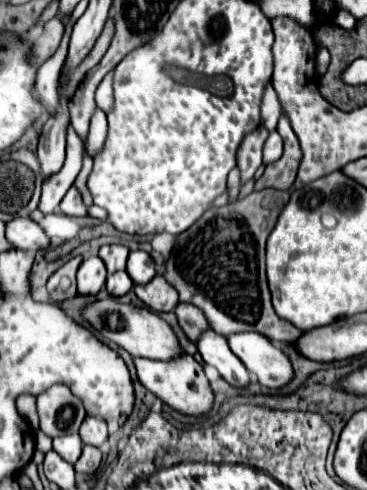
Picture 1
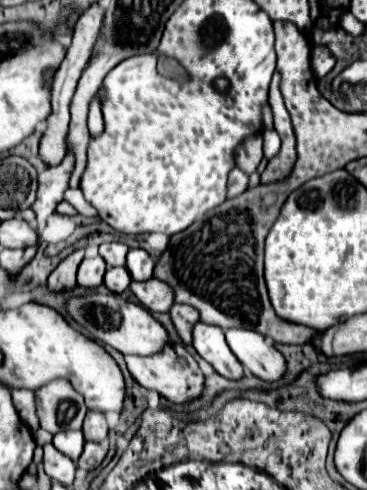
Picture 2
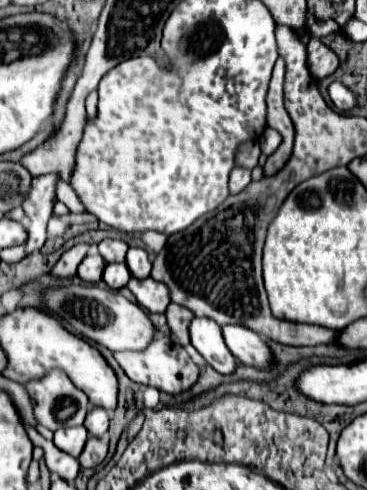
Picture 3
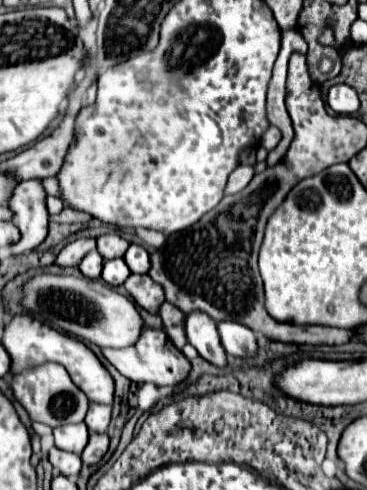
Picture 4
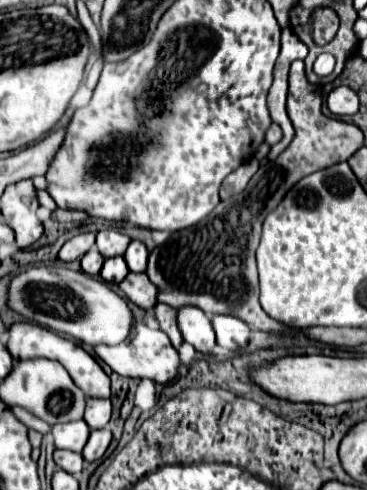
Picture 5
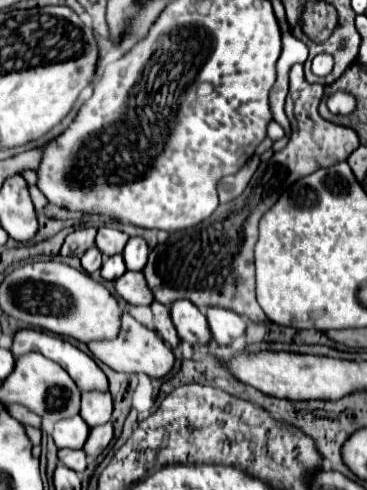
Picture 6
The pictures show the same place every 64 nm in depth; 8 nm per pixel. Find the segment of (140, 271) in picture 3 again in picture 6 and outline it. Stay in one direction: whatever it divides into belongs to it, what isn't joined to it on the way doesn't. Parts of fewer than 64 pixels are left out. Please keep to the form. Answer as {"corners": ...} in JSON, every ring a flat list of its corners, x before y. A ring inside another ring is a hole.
{"corners":[[132,236,124,246,124,262,128,270,142,270,148,260,148,244,140,236]]}

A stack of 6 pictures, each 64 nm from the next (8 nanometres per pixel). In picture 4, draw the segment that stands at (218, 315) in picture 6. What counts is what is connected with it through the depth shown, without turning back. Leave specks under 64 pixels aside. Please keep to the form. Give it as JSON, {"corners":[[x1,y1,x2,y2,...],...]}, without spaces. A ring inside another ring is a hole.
{"corners":[[220,320,218,334,220,334,224,350,232,356,246,358,246,356,252,356,256,352,254,332,236,320]]}

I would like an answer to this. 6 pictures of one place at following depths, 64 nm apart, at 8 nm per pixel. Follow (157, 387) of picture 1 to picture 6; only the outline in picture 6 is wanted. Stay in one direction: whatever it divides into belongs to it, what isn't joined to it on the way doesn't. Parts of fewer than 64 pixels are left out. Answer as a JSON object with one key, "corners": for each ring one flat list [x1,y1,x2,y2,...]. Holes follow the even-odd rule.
{"corners":[[126,312,120,316,120,332,114,340,88,342,88,348,100,362,104,362,106,366,110,366,116,372,128,372,128,374,144,372,150,378,162,378,170,372,170,368,174,364,174,354,172,354,170,346,154,330,142,326]]}

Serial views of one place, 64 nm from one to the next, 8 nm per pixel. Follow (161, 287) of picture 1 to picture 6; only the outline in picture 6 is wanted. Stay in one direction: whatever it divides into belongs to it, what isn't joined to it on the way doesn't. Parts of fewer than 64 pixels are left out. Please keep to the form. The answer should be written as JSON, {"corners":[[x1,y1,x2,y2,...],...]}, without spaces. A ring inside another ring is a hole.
{"corners":[[124,272,118,280,114,280,114,288,130,304,152,304,152,292,148,290,142,272]]}

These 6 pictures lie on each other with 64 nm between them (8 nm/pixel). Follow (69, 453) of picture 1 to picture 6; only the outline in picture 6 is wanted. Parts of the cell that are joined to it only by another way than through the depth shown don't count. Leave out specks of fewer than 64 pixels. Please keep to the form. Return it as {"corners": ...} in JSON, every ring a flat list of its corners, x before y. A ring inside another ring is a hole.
{"corners":[[72,416,54,424,52,438,58,448,82,448,88,438,90,426,80,420,80,416]]}

